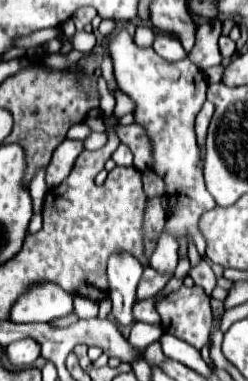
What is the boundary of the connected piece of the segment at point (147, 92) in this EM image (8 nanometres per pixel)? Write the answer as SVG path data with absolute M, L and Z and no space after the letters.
M120 29L108 41L108 53L112 57L114 75L120 89L136 101L136 123L146 127L154 143L156 173L166 181L168 195L178 199L178 211L166 221L166 229L180 241L180 253L186 253L186 235L190 235L200 255L204 255L204 237L200 235L198 221L204 211L216 207L216 201L204 187L194 121L206 101L208 81L188 57L176 63L168 63L156 55L152 47L138 47L126 29Z

